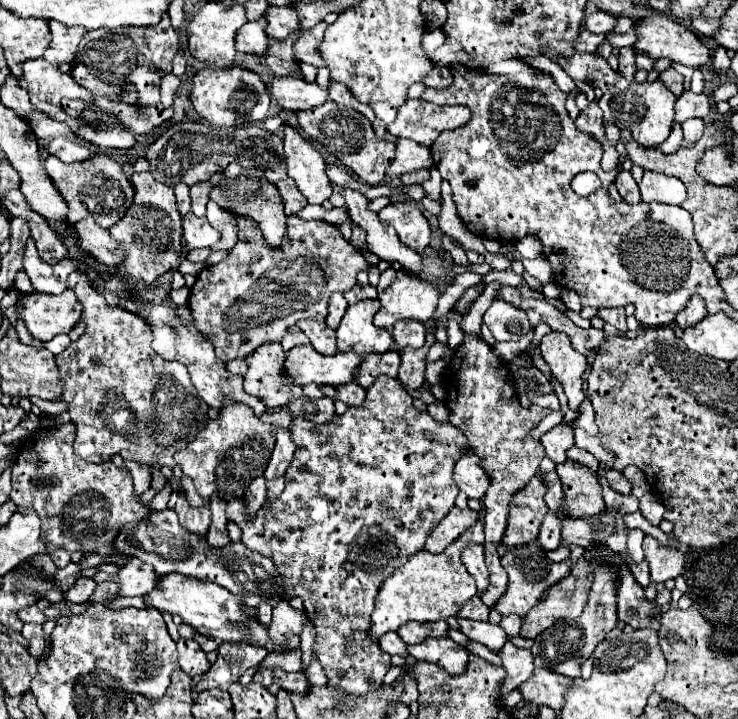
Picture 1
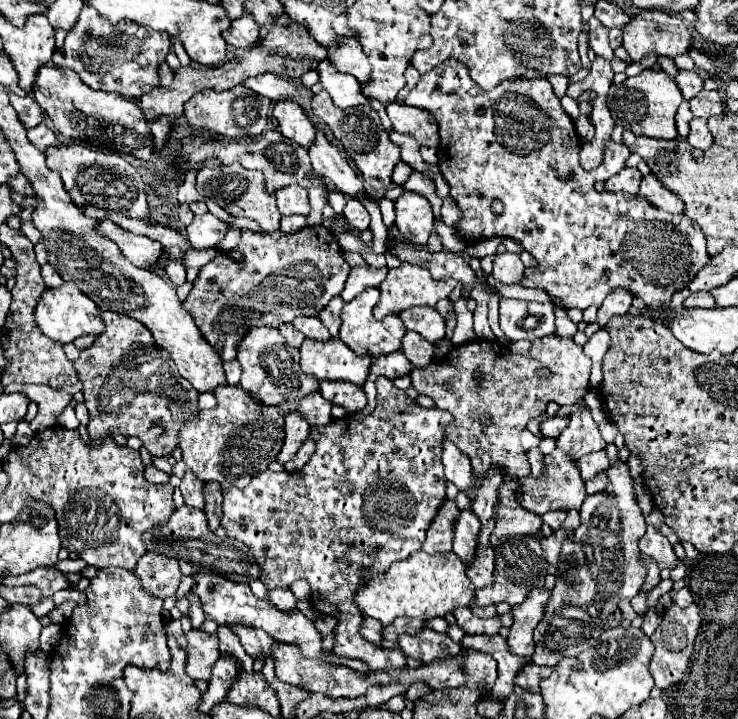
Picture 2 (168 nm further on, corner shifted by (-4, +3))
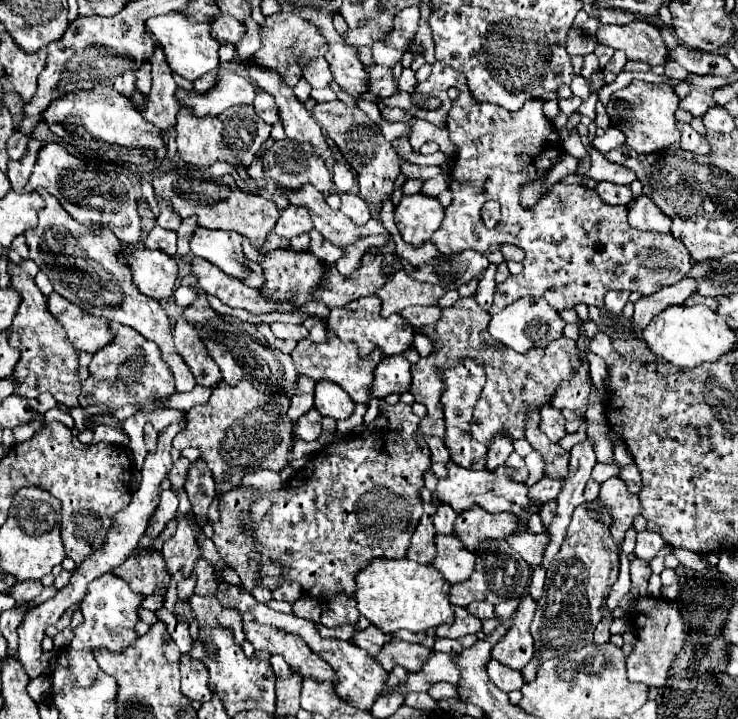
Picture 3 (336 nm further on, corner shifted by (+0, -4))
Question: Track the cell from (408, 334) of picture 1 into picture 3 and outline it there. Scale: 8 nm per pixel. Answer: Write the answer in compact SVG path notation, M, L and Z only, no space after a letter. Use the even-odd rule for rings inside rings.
M408 306L400 312L414 328L420 328L424 324L436 324L440 318L440 306Z

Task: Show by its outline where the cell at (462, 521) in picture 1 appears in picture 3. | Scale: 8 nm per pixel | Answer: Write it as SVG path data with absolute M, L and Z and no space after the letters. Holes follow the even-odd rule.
M424 504L424 514L410 538L410 546L406 552L406 558L418 562L418 564L430 564L434 558L434 526L432 526L432 516L436 512L434 504Z

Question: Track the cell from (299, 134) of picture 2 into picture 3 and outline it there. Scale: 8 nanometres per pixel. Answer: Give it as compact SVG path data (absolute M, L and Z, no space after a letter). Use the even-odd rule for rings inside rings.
M256 90L256 98L252 102L254 112L266 122L266 124L274 124L278 120L278 108L274 108L274 98L262 90Z

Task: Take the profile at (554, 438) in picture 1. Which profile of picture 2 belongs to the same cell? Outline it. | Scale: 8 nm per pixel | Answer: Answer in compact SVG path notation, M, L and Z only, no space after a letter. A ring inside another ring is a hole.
M548 417L542 425L540 425L540 431L542 435L546 437L554 437L558 439L558 435L562 433L562 429L568 425L568 417Z

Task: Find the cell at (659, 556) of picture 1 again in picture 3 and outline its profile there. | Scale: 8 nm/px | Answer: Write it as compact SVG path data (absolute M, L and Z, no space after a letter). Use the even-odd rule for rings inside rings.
M642 530L642 532L638 532L634 554L636 554L636 558L642 558L642 560L648 562L660 552L662 546L664 546L664 540L662 540L662 536L658 532Z

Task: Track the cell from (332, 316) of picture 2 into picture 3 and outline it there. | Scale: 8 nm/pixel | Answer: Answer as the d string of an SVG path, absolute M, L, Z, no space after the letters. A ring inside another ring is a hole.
M306 318L304 322L302 322L306 328L308 328L308 340L312 340L312 342L322 342L322 340L326 340L326 328L324 328L324 324L318 320L318 318Z

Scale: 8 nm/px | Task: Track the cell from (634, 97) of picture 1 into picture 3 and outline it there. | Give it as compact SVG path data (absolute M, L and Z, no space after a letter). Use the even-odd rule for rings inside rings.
M632 80L630 86L612 94L606 112L612 120L612 124L626 134L626 138L628 138L626 144L630 148L634 148L640 154L650 154L650 152L668 148L680 140L680 132L678 132L678 126L674 120L678 104L680 104L680 98L676 96L672 86Z

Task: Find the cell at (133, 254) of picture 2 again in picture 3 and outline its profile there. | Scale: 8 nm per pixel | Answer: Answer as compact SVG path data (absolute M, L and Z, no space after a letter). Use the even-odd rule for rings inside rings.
M130 250L128 258L124 258L126 264L130 264L134 284L138 290L154 300L172 300L174 290L178 288L178 264L174 258L166 256L160 250Z

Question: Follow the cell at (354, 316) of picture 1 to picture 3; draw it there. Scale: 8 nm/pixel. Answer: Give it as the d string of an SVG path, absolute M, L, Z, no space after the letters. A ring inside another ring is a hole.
M366 296L362 300L352 300L346 308L332 308L328 314L328 330L344 342L354 342L360 348L360 356L368 356L374 348L380 348L384 354L402 354L414 342L414 328L400 316L390 318L380 316L380 298Z

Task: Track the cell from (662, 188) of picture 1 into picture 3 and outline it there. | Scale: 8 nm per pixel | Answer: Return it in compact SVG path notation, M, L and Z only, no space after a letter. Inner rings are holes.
M644 194L628 204L628 222L632 228L644 230L644 232L660 232L668 234L672 220L660 212L660 208L646 198Z

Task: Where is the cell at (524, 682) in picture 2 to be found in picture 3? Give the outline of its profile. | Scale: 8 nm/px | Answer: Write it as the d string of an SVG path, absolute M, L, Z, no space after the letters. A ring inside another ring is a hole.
M490 660L486 666L486 672L490 676L490 680L496 684L496 688L500 688L502 692L512 692L512 690L520 690L524 684L522 672L506 668L502 664L498 664L496 660Z

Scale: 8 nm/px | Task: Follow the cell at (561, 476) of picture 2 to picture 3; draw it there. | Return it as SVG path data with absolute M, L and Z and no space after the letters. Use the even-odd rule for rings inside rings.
M448 462L446 468L448 468L448 476L438 482L434 494L440 502L450 504L458 514L476 504L486 512L514 512L518 518L528 520L534 512L540 510L540 506L530 504L530 500L526 496L526 492L528 492L526 484L516 484L510 480L512 470L508 466L498 466L496 470L486 472L486 470L466 470L454 462Z

